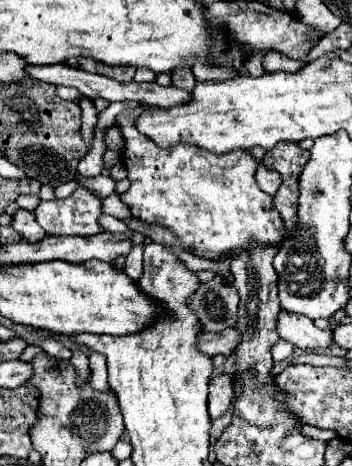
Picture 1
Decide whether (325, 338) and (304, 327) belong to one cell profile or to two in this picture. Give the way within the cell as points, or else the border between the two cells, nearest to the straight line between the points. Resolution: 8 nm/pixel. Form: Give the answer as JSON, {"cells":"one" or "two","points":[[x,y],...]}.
{"cells":"one","points":[[315,334]]}

